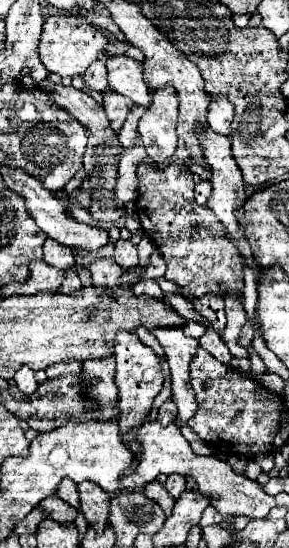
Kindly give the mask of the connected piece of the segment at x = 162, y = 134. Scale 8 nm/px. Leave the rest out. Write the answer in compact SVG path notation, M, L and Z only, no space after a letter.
M172 85L156 89L152 105L138 123L138 133L144 141L148 157L164 163L176 151L176 123L178 123L178 95Z

